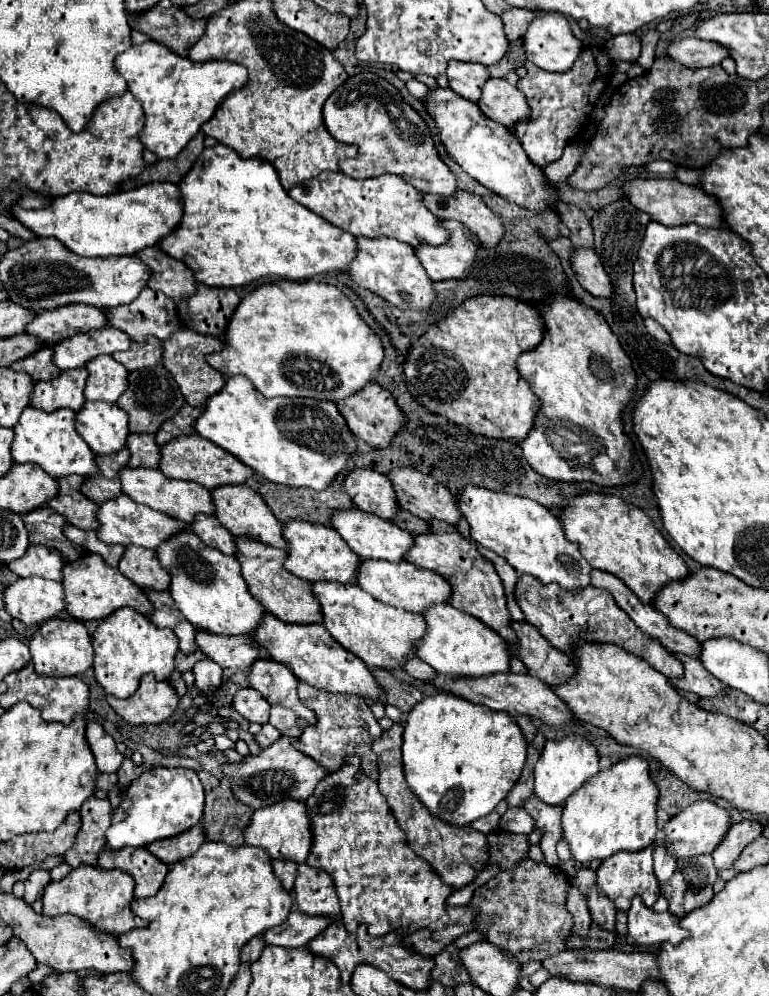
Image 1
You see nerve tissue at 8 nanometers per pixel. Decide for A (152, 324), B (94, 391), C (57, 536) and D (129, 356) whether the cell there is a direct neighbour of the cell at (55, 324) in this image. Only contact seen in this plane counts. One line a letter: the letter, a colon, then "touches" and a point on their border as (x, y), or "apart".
A: touches (106, 317)
B: apart
C: apart
D: apart

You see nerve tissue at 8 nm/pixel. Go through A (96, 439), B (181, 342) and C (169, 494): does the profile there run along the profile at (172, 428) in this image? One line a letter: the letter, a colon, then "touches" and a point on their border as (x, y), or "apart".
A: apart
B: touches (195, 406)
C: apart

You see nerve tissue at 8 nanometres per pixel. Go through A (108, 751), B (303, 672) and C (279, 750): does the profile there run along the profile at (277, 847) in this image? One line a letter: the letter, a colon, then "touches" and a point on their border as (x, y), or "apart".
A: apart
B: apart
C: touches (278, 801)

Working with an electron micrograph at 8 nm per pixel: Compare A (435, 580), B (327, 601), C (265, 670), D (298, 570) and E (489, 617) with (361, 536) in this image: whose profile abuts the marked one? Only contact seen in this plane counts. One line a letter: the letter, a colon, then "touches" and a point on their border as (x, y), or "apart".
A: touches (383, 560)
B: apart
C: apart
D: touches (346, 542)
E: touches (410, 548)

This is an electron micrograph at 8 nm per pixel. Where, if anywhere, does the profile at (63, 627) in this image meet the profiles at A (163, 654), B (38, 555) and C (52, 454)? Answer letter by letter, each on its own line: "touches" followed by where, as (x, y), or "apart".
A: touches (93, 651)
B: apart
C: apart

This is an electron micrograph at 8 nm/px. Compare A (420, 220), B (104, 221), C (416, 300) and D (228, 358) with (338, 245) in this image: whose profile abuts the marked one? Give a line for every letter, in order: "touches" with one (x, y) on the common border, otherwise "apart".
A: touches (320, 215)
B: touches (180, 219)
C: touches (355, 254)
D: touches (294, 280)

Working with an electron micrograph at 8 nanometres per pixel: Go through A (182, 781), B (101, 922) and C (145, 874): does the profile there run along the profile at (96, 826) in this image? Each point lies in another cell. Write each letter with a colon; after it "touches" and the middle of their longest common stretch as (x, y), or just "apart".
A: touches (108, 827)
B: touches (83, 864)
C: touches (98, 855)

